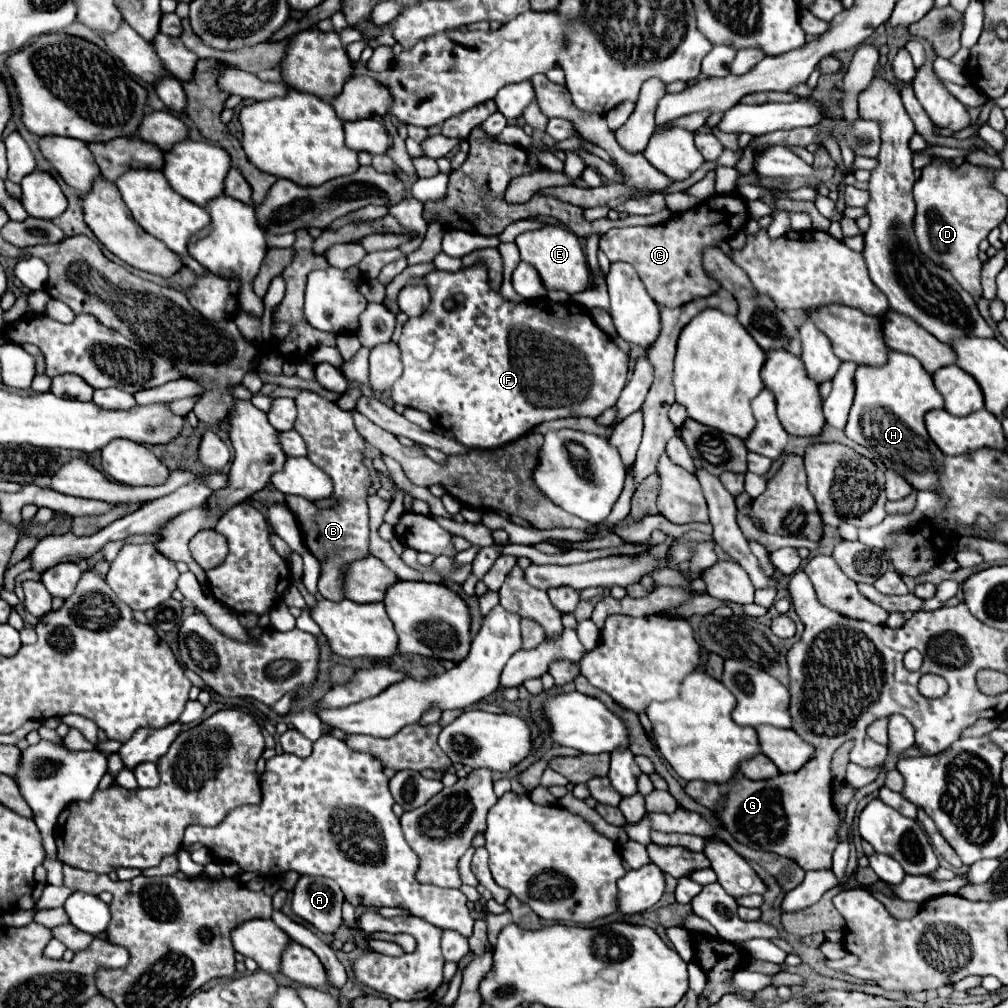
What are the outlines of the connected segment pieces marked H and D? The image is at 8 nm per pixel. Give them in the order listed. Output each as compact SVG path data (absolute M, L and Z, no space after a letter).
M889 350L887 354L887 362L883 366L859 366L855 370L855 400L849 412L849 422L845 426L845 434L855 440L857 444L877 452L881 456L881 460L885 462L887 468L895 470L899 476L907 478L907 482L911 482L913 488L917 490L931 490L937 480L939 480L939 472L943 468L943 460L945 454L933 444L933 440L929 438L927 430L925 430L925 422L923 416L933 410L933 408L943 408L943 396L937 392L931 374L925 372L925 368L921 368L919 360L903 354L903 352L895 352Z
M939 160L923 168L921 178L913 186L915 194L915 204L917 204L917 216L915 216L915 236L919 242L919 248L925 256L929 256L933 262L939 266L947 268L955 280L971 294L971 296L981 296L981 260L979 260L979 244L981 240L987 238L987 234L997 228L1005 216L1007 216L1007 198L989 184L989 176L981 166L973 164L961 164L957 166L947 166Z

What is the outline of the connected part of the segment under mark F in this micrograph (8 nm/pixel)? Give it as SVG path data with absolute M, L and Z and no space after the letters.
M475 264L471 268L463 268L461 272L443 272L435 270L425 276L429 282L429 292L431 292L431 304L427 312L419 318L409 318L407 324L403 326L403 334L399 340L399 350L401 350L401 362L403 362L403 376L393 384L391 398L395 404L403 404L421 412L427 412L429 418L455 434L455 438L461 444L467 444L469 448L499 448L505 446L509 440L517 440L517 436L525 436L525 432L533 430L535 426L547 422L547 420L557 420L557 418L569 418L569 416L587 416L587 418L597 418L603 414L607 408L615 406L621 390L627 384L627 354L619 350L613 340L593 322L593 318L587 314L585 308L573 304L573 314L571 306L567 304L557 304L547 298L537 300L537 302L525 302L525 304L515 304L507 302L499 292L493 292L489 288L487 280L487 268L483 264Z

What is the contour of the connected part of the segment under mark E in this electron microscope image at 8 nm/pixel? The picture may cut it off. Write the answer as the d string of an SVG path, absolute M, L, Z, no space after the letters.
M545 226L537 232L525 232L517 236L515 244L519 246L521 260L537 268L537 274L545 290L563 290L567 294L583 292L589 286L589 268L579 244L579 238L563 226Z

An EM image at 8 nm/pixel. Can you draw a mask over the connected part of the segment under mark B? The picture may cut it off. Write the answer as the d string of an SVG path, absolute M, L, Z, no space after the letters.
M309 390L299 392L295 402L299 410L295 430L303 436L311 462L331 476L333 488L335 488L333 498L337 498L339 504L331 510L319 510L311 500L305 500L301 496L285 496L285 502L299 520L303 544L321 562L321 578L319 578L321 596L333 602L339 602L345 598L343 594L345 566L369 554L367 552L369 514L367 514L365 498L367 498L367 488L371 486L371 480L369 480L369 470L363 464L365 440L357 434L351 412L341 412L337 404L323 400L321 396Z

